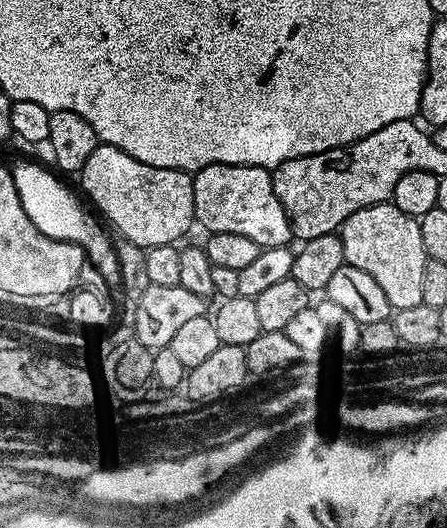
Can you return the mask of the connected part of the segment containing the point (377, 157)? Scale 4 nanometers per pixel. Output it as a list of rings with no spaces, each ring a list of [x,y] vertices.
[[[417,120],[397,121],[388,123],[388,127],[380,127],[380,131],[372,131],[359,141],[350,145],[341,145],[323,153],[313,153],[303,157],[289,157],[273,170],[276,199],[284,207],[290,220],[290,232],[299,242],[316,239],[320,235],[338,233],[348,219],[348,215],[356,215],[364,207],[385,205],[393,198],[396,183],[400,175],[408,175],[408,171],[423,168],[422,161],[422,129],[417,125]]]

